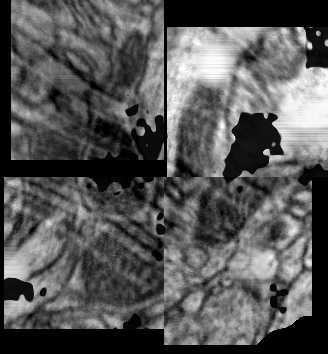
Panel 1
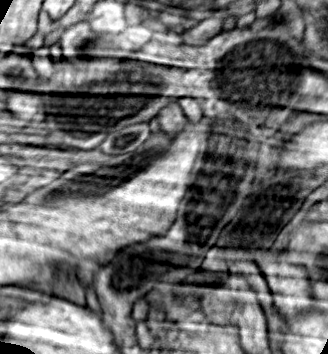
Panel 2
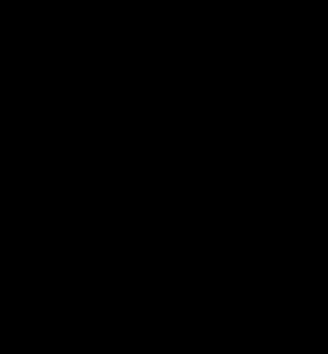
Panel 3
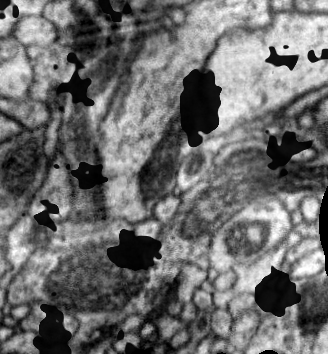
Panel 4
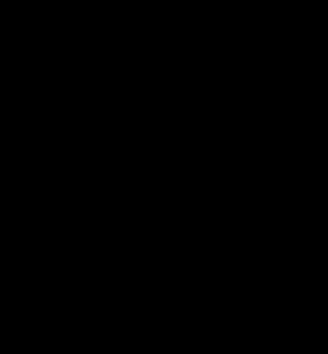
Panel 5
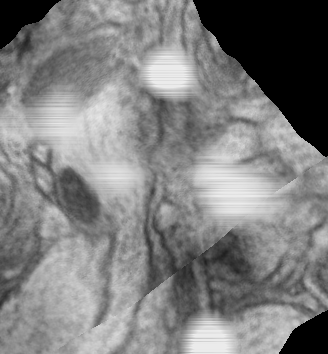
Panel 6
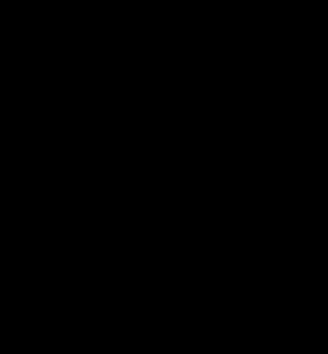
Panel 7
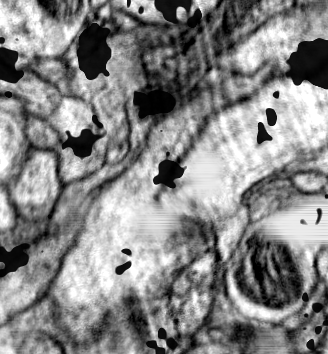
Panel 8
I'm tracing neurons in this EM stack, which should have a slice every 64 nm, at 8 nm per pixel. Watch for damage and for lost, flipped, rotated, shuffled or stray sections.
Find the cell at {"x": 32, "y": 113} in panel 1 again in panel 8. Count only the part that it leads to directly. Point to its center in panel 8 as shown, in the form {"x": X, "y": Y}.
{"x": 75, "y": 165}

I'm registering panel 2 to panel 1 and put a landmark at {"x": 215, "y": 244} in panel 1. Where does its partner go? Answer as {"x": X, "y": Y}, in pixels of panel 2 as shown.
{"x": 146, "y": 73}

